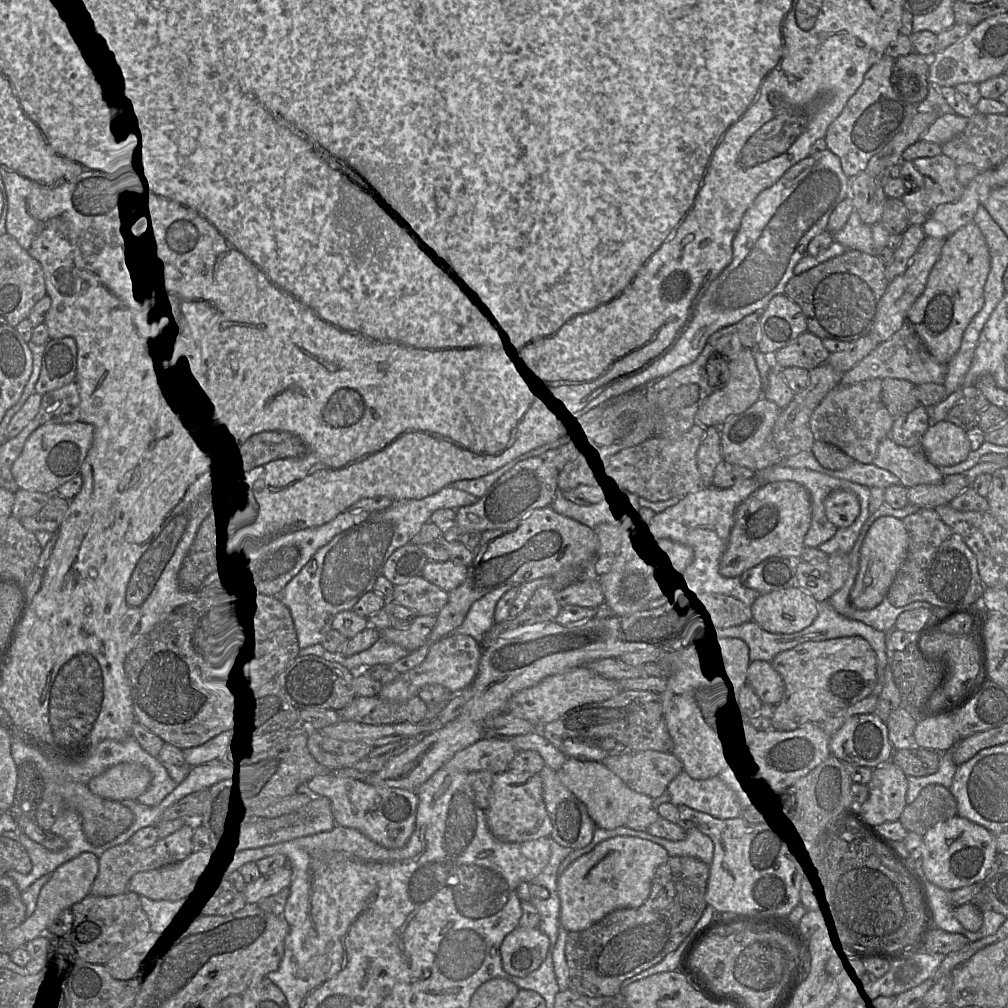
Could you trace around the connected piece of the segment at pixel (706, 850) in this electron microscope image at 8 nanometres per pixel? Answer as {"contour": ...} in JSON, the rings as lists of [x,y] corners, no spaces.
{"contour":[[[697,829],[686,831],[686,838],[681,841],[670,841],[650,835],[651,839],[642,837],[644,840],[656,843],[663,847],[670,857],[688,856],[696,858],[710,866],[713,859],[714,845],[712,840]]]}

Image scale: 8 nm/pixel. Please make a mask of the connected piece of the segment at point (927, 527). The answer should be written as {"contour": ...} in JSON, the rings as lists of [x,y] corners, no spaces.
{"contour":[[[919,508],[902,521],[908,534],[908,554],[888,590],[887,598],[889,602],[894,607],[903,607],[912,602],[925,601],[949,610],[981,604],[986,587],[978,572],[976,556],[961,535],[947,526],[933,508]]]}

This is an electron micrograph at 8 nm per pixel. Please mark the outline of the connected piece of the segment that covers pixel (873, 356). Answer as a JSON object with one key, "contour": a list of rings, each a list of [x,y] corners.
{"contour":[[[905,321],[902,327],[888,340],[878,344],[850,371],[844,373],[838,386],[849,386],[873,378],[897,378],[908,380],[915,385],[926,383],[943,384],[946,374],[947,364],[937,361],[919,337],[914,326]]]}

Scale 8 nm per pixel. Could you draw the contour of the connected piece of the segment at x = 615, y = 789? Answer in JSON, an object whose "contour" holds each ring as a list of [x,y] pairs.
{"contour":[[[567,758],[556,771],[560,782],[585,804],[588,814],[597,828],[613,830],[625,826],[634,811],[653,809],[653,799],[629,788],[617,775],[598,762]]]}

